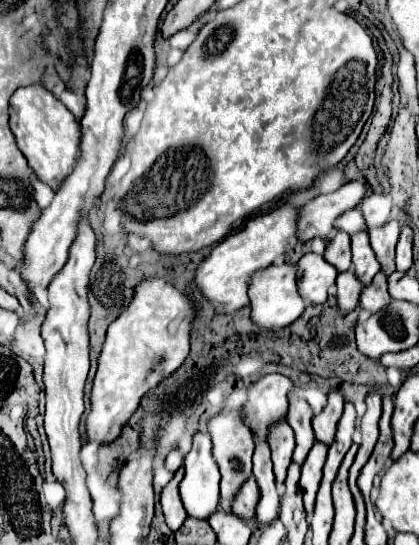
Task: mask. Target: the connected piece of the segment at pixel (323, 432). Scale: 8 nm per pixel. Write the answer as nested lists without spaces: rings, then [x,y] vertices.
[[[330,391],[328,405],[324,407],[324,411],[320,415],[316,415],[312,419],[316,441],[320,441],[324,445],[330,445],[334,441],[336,425],[338,425],[340,417],[342,417],[342,411],[344,411],[344,399],[342,399],[342,395],[338,391]]]

